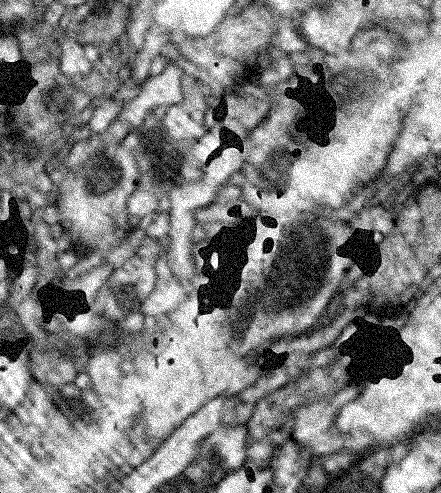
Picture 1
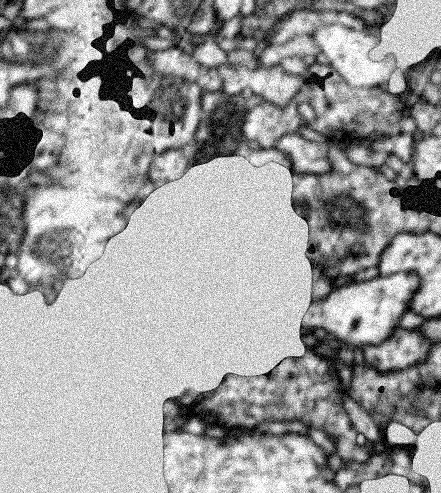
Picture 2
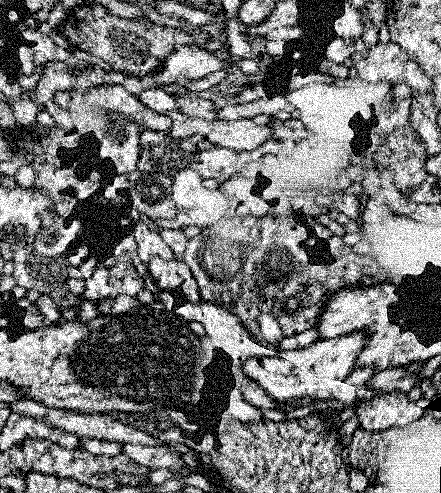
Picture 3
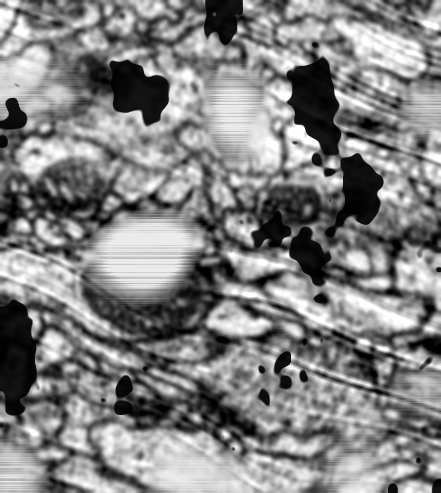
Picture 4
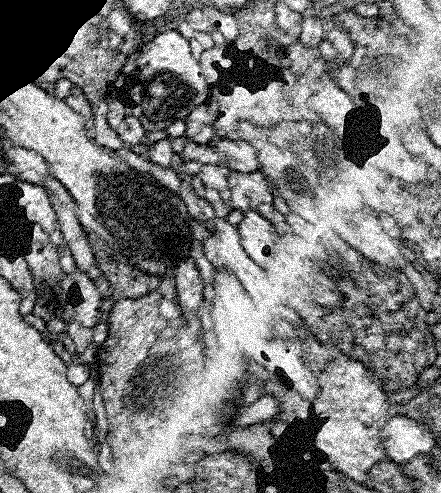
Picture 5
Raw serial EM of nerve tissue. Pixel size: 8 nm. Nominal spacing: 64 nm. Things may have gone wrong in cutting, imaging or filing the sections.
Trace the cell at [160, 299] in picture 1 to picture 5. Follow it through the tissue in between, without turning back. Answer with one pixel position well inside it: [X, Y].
[161, 153]

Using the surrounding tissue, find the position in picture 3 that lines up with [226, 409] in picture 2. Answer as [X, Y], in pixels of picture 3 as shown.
[245, 477]

